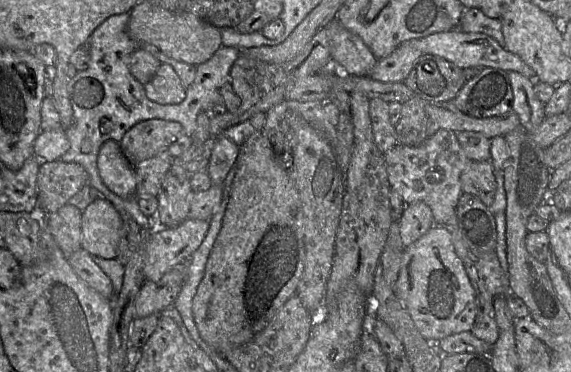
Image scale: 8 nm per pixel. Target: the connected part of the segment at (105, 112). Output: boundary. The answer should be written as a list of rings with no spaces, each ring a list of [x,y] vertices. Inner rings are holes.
[[[137,42],[107,45],[101,48],[92,47],[89,51],[88,69],[78,71],[73,78],[68,80],[66,89],[73,109],[74,122],[65,130],[70,146],[62,155],[61,160],[81,165],[88,173],[89,186],[96,188],[121,215],[129,215],[143,230],[150,233],[158,227],[155,226],[154,219],[145,216],[140,211],[137,192],[135,196],[123,199],[112,192],[101,179],[97,166],[101,146],[107,140],[119,143],[131,127],[150,119],[179,122],[184,134],[191,136],[197,128],[197,118],[201,112],[219,113],[225,110],[225,106],[220,90],[217,89],[213,80],[203,87],[198,87],[199,85],[193,82],[187,88],[185,99],[179,104],[162,105],[151,101],[146,96],[144,86],[133,77],[129,70],[130,56],[139,49],[142,49],[142,46]],[[84,139],[89,139],[91,142],[91,150],[88,153],[81,151],[81,143]]]

